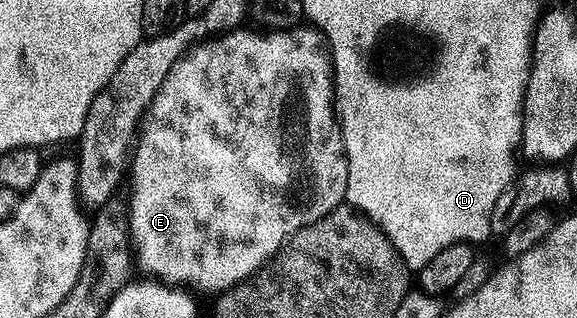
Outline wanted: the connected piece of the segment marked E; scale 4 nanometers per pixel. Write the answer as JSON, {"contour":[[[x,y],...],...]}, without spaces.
{"contour":[[[240,27],[232,29],[230,33],[224,33],[216,36],[214,39],[204,39],[191,46],[182,57],[179,57],[173,63],[173,67],[169,71],[169,75],[165,75],[165,79],[161,83],[161,87],[155,93],[155,97],[151,100],[151,106],[143,115],[141,128],[137,133],[137,140],[133,145],[133,156],[129,161],[129,185],[131,181],[131,209],[129,208],[129,232],[131,235],[131,243],[133,246],[133,261],[136,266],[139,265],[144,269],[146,276],[151,279],[158,279],[172,287],[182,287],[188,291],[196,291],[200,289],[203,293],[211,293],[210,295],[218,295],[224,289],[231,289],[237,283],[241,283],[246,277],[252,277],[256,271],[266,265],[280,249],[286,246],[289,238],[296,233],[301,227],[305,227],[309,223],[317,223],[317,219],[321,219],[325,215],[329,215],[329,211],[333,211],[338,205],[344,204],[347,195],[347,180],[349,179],[349,167],[347,166],[347,156],[345,155],[345,143],[343,142],[343,127],[339,124],[337,116],[337,90],[335,88],[335,78],[333,76],[332,53],[324,34],[315,27],[296,27],[294,29],[280,29],[278,31],[263,31],[267,33],[258,33],[255,29],[247,29],[248,27]]]}

